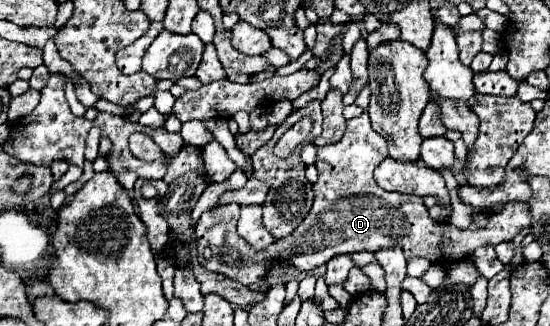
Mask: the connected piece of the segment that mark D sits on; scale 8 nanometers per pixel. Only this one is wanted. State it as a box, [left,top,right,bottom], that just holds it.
[195,111,531,285]

